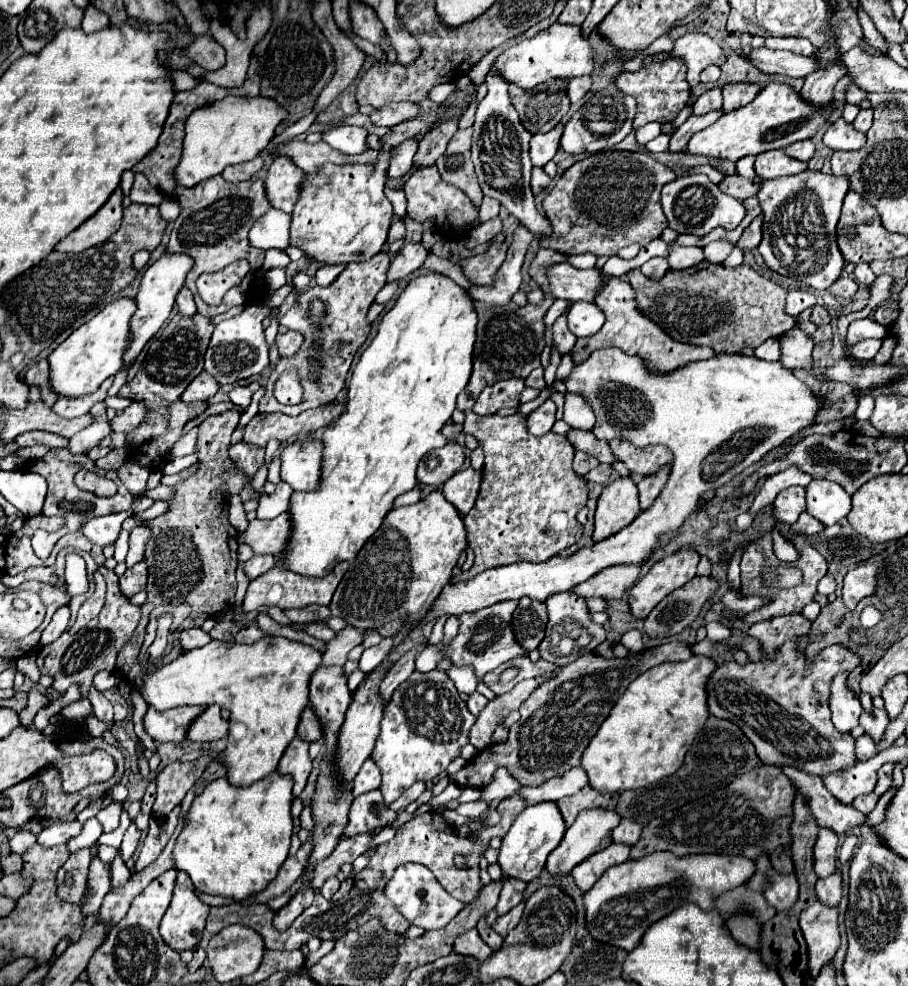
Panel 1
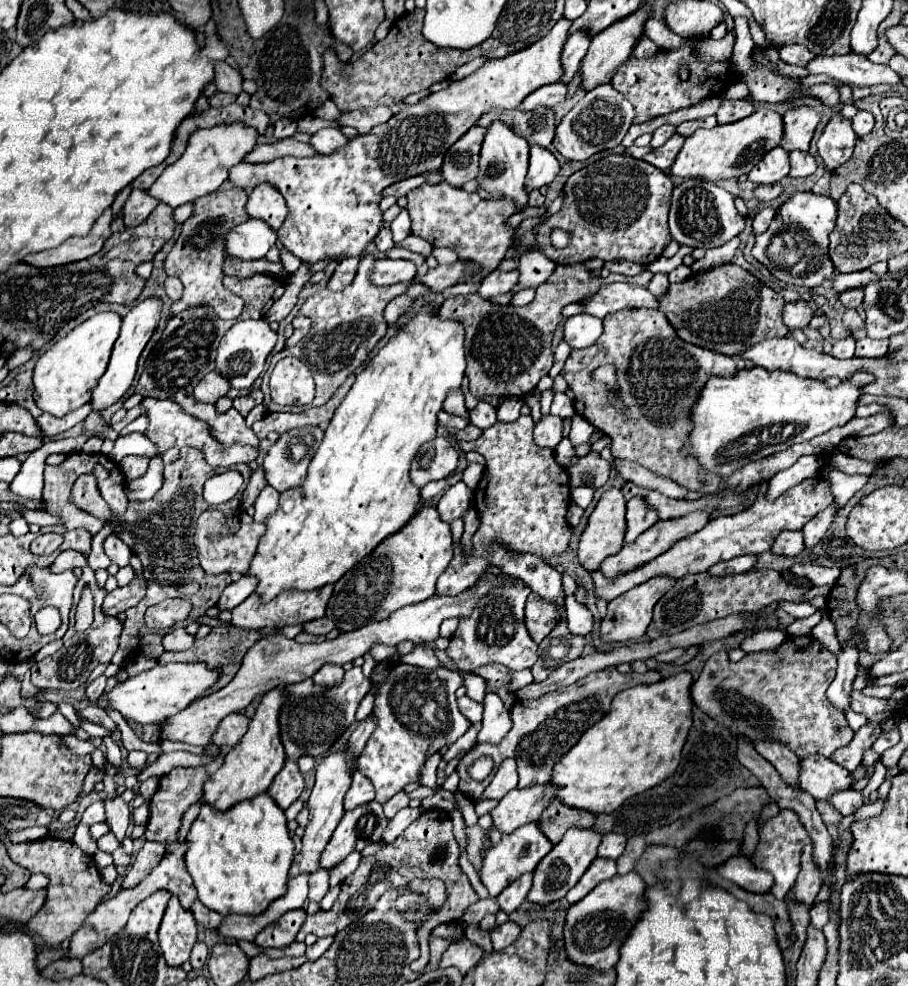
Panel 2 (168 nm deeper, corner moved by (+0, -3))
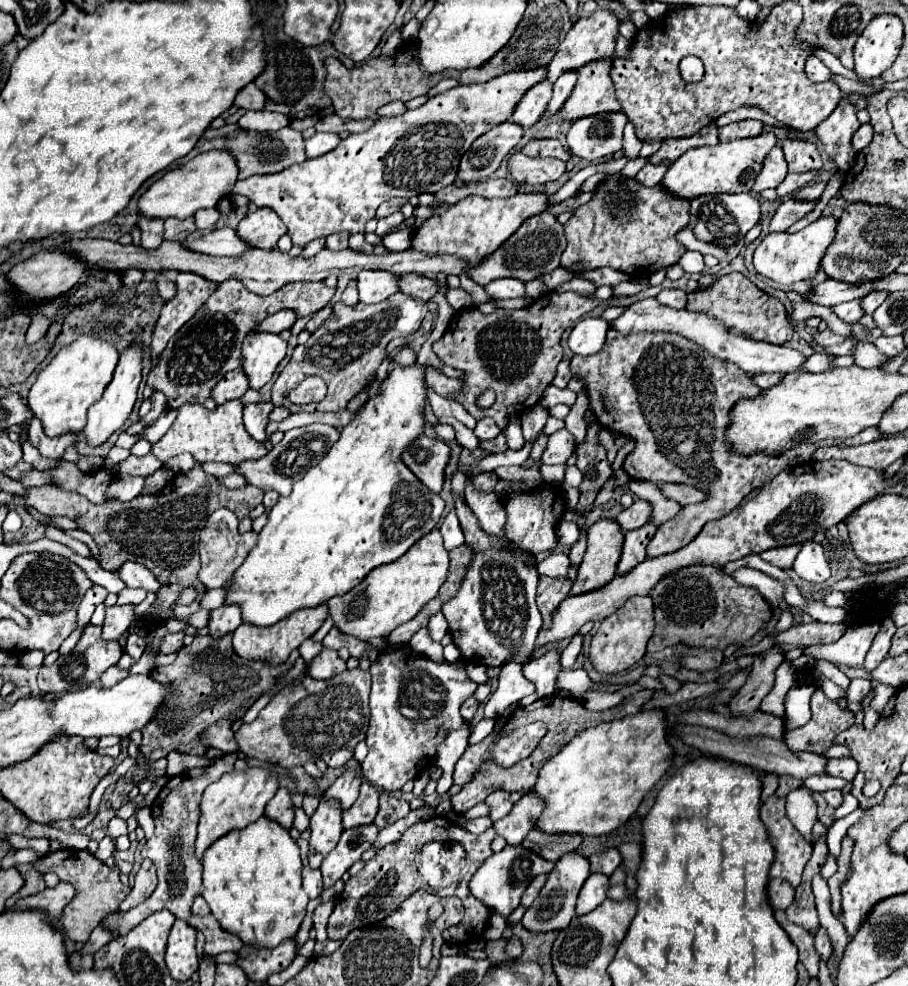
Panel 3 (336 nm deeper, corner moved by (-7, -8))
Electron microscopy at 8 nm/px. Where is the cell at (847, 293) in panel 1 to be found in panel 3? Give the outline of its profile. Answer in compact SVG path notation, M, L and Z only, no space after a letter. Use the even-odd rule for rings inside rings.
M870 292L868 296L864 296L864 298L860 300L860 306L862 306L864 314L872 314L872 312L884 302L886 296L888 296L886 292Z

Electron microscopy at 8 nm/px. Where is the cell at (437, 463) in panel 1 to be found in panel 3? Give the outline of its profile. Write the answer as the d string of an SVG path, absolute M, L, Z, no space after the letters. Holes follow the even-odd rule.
M420 436L402 454L404 464L418 476L418 480L432 492L440 492L444 486L444 470L450 460L450 448L436 438Z

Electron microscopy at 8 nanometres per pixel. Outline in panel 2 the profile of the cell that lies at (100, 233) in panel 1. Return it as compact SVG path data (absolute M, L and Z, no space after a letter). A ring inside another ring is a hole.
M107 209L95 223L93 229L85 237L69 237L55 249L39 251L39 253L29 253L23 263L33 265L33 267L57 267L57 265L67 265L73 261L87 259L101 251L105 239L111 235L111 209Z

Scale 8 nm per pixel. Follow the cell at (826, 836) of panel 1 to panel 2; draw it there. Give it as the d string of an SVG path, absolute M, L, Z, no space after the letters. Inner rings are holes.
M805 845L803 853L801 853L801 873L797 877L797 883L793 885L793 889L785 897L787 901L797 901L797 903L803 903L809 907L813 905L813 901L821 889L819 869L813 863L811 851L813 851L813 845Z

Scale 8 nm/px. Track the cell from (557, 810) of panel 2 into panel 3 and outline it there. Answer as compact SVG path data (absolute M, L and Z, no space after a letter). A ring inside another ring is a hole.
M534 828L524 838L522 846L534 850L542 858L556 862L562 854L576 850L582 844L582 834L550 834L540 828Z

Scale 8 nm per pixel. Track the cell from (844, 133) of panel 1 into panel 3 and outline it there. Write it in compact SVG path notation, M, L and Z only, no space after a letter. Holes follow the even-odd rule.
M840 100L840 106L836 106L830 118L816 126L816 134L822 140L826 154L836 162L840 172L848 172L854 162L856 150L852 148L852 136L858 128L856 108L846 100Z

